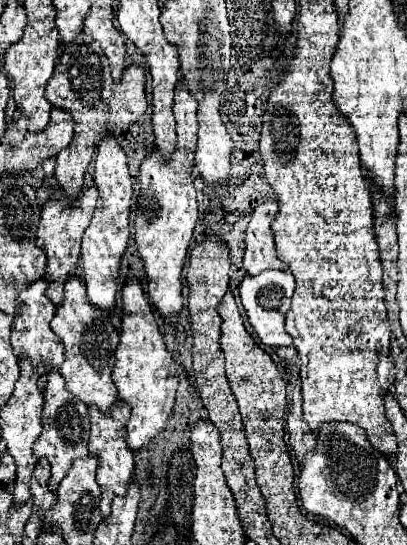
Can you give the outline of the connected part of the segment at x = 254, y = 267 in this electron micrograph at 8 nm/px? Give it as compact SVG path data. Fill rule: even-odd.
M263 202L251 214L251 222L245 234L245 256L243 268L249 276L255 276L267 268L287 270L287 264L281 262L275 254L275 242L271 232L271 222L277 216L277 202Z

